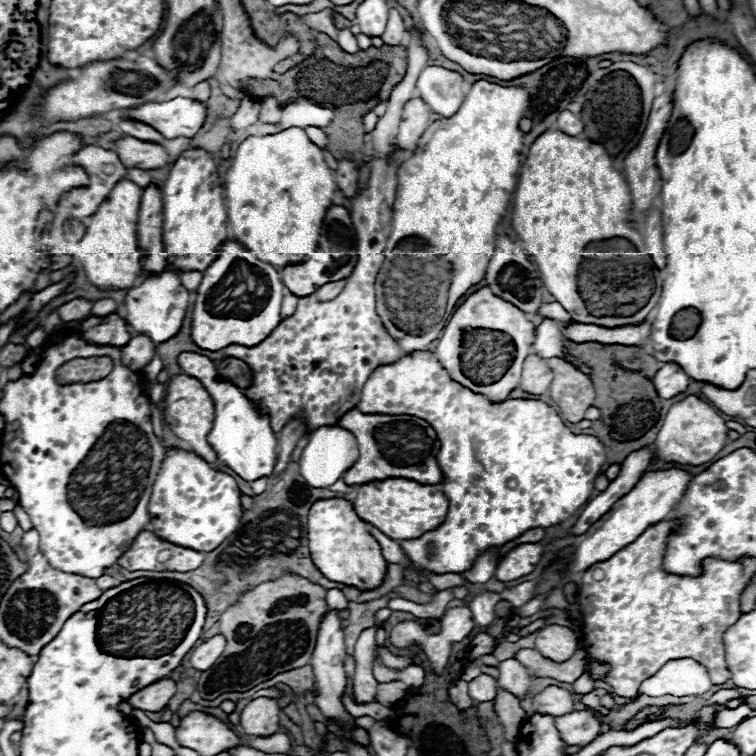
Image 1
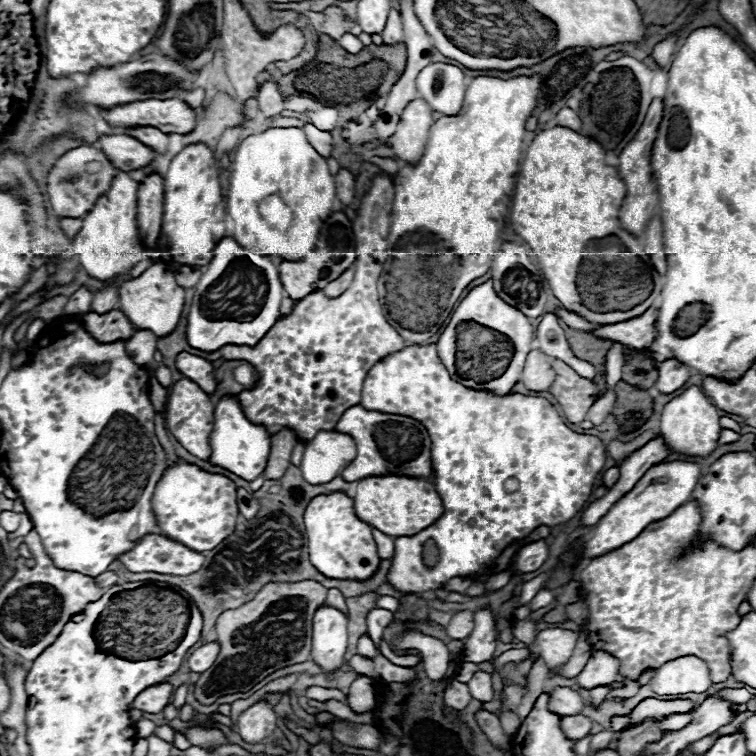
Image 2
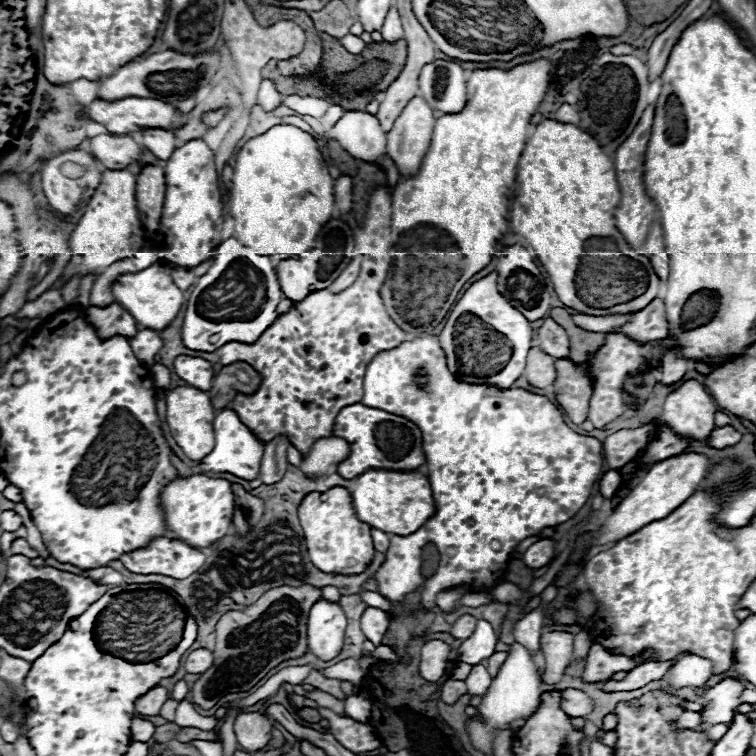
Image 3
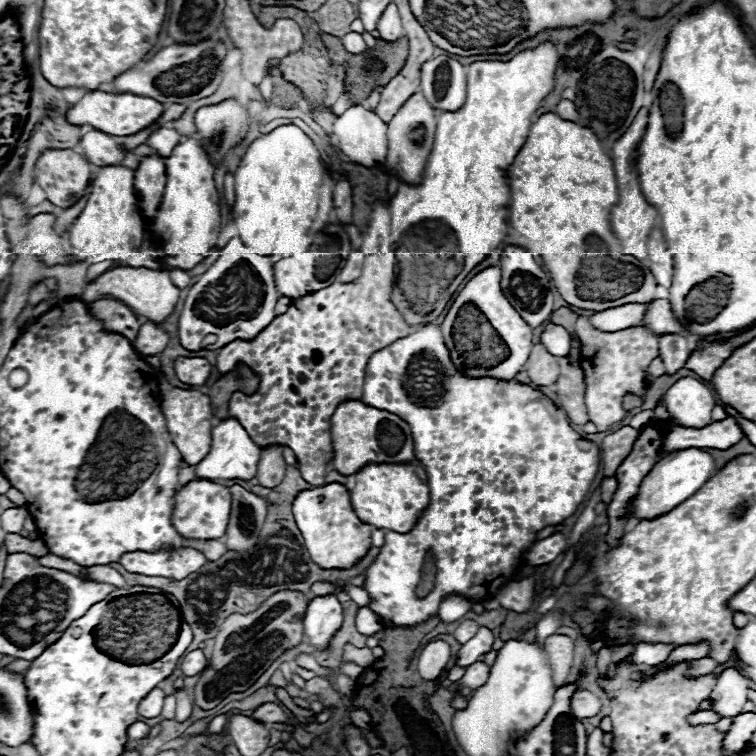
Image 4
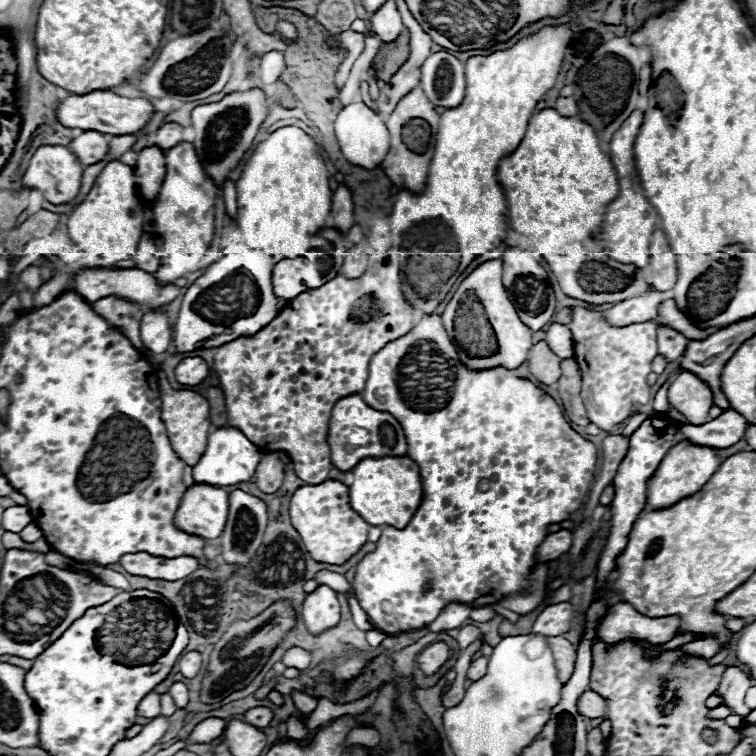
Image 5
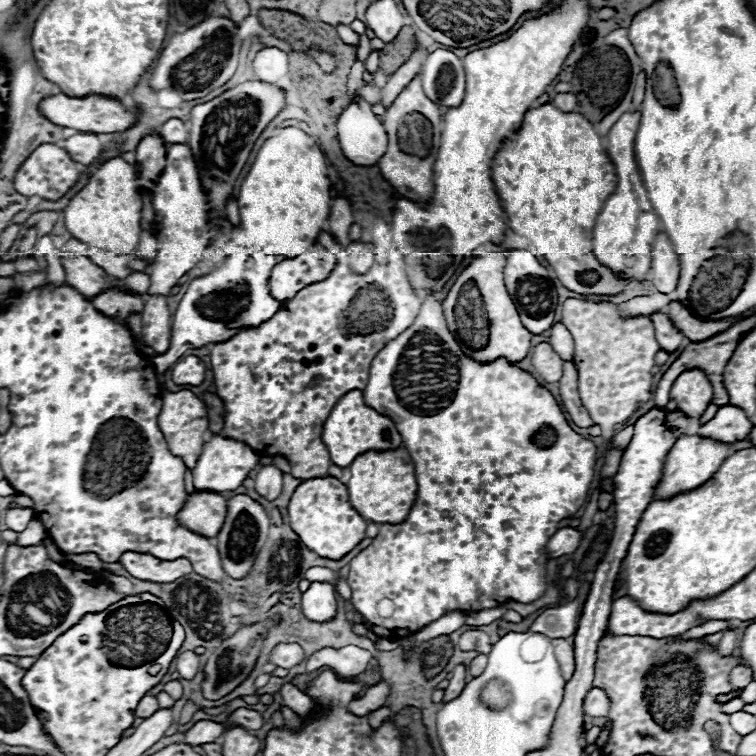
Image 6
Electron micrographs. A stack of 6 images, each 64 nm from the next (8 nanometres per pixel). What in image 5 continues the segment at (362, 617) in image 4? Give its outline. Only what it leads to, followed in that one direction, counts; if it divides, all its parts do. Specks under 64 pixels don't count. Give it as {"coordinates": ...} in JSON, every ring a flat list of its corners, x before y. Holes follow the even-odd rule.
{"coordinates":[[346,596,348,598,348,602,350,602,350,608,352,608,352,618,354,618,354,624,356,624,356,628,358,630,362,630,362,632,368,632,368,630,374,630,374,626,370,624,370,618,368,618,368,614,360,608,360,604,358,604,358,600,356,598,352,598,352,596]]}

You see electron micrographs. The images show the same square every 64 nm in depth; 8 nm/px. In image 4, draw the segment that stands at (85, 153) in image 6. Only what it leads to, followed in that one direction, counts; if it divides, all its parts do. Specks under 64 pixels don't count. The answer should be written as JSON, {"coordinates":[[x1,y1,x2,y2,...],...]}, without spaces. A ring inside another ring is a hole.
{"coordinates":[[88,132,80,140,80,148,90,164,94,166,110,166,110,164,122,164,124,156,128,154,126,148,122,148,120,142,116,142,114,136,104,132]]}

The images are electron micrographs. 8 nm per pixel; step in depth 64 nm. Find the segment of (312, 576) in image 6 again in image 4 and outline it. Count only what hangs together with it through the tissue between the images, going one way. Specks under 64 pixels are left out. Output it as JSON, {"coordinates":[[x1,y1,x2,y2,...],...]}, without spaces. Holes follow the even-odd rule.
{"coordinates":[[346,586,344,590,346,590,346,594,348,594,358,606,366,606,366,604,372,602,370,594,368,594,364,588,358,588,358,586]]}

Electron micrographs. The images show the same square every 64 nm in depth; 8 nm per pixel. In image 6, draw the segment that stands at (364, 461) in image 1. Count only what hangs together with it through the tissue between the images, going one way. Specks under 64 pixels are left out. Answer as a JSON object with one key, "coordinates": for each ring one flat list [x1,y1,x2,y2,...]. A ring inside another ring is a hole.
{"coordinates":[[352,390,336,402,336,406,332,408,332,412,324,424,322,440,330,452,332,464,336,464,340,468,350,466,356,456,360,456,368,450,396,450,396,448,404,446,402,436,396,430,396,424,388,416,366,406,360,390]]}

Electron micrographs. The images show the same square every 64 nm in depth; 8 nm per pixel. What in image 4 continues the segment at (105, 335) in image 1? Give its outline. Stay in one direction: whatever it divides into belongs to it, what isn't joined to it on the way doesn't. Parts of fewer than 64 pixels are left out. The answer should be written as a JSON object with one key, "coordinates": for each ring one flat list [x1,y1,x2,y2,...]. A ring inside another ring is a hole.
{"coordinates":[[104,298,104,300,88,304,88,308,90,308,92,316,102,322,106,332,118,332,118,334,126,336,130,342,136,338,140,320,126,304]]}

